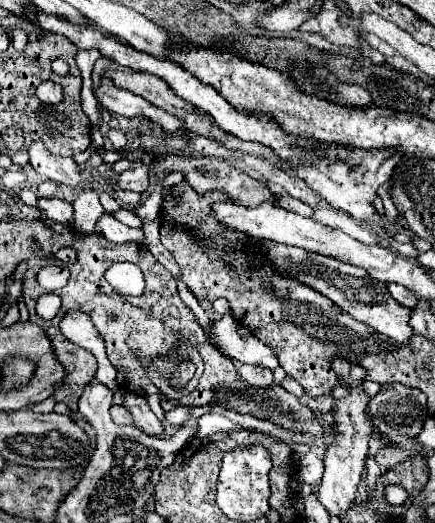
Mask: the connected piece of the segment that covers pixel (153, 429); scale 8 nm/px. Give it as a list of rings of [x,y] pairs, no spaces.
[[[126,393],[124,407],[132,413],[136,425],[138,425],[142,431],[146,431],[146,433],[152,435],[152,437],[162,437],[162,435],[164,435],[162,421],[152,413],[152,409],[148,407],[146,397],[134,395],[134,393]]]

